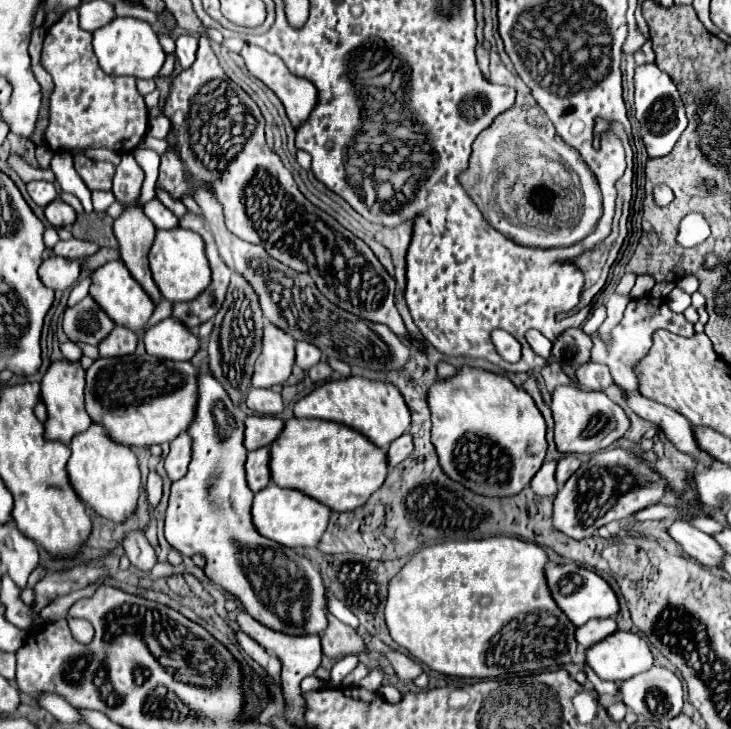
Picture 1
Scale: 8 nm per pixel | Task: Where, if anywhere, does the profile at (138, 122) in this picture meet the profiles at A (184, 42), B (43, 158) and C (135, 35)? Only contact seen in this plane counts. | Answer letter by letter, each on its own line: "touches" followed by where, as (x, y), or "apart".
A: apart
B: touches (49, 148)
C: touches (101, 67)

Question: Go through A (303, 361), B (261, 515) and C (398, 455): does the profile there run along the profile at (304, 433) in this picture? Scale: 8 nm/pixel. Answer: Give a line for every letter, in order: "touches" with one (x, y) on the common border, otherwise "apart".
A: apart
B: touches (303, 492)
C: touches (386, 460)

